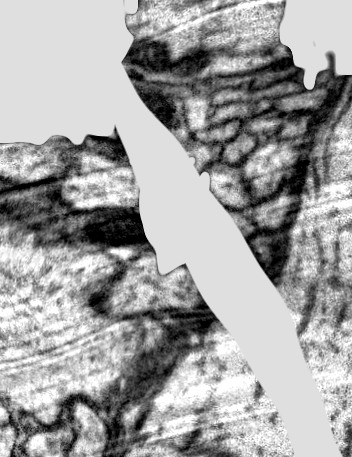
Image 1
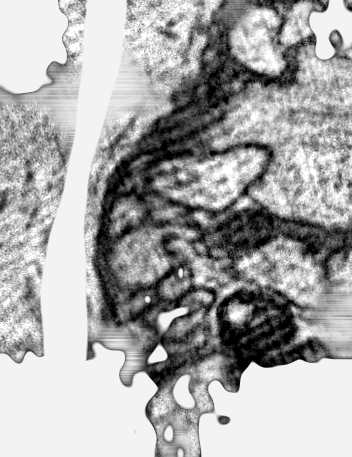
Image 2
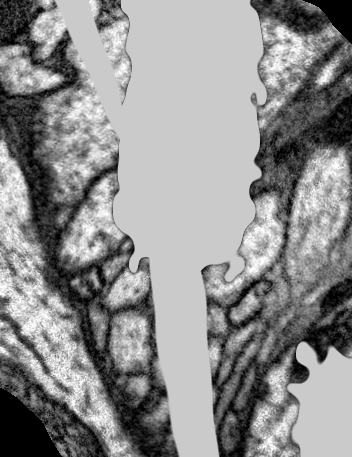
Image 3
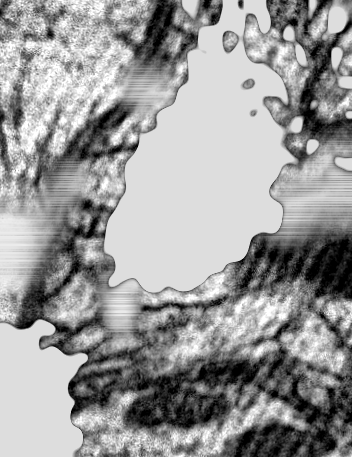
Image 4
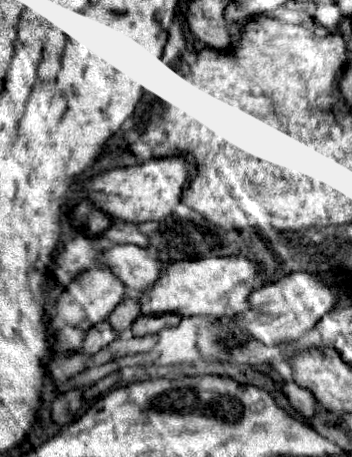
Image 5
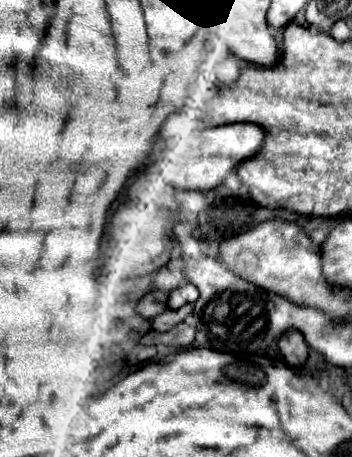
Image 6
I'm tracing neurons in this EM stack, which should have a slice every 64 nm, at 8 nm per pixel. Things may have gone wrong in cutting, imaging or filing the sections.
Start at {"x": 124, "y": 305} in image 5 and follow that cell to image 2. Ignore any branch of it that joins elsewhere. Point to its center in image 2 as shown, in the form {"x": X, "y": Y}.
{"x": 173, "y": 288}

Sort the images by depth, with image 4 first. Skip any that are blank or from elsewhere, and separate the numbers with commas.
4, 3, 5, 1, 2, 6

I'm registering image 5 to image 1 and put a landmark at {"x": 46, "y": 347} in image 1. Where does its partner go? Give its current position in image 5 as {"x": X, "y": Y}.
{"x": 273, "y": 99}

